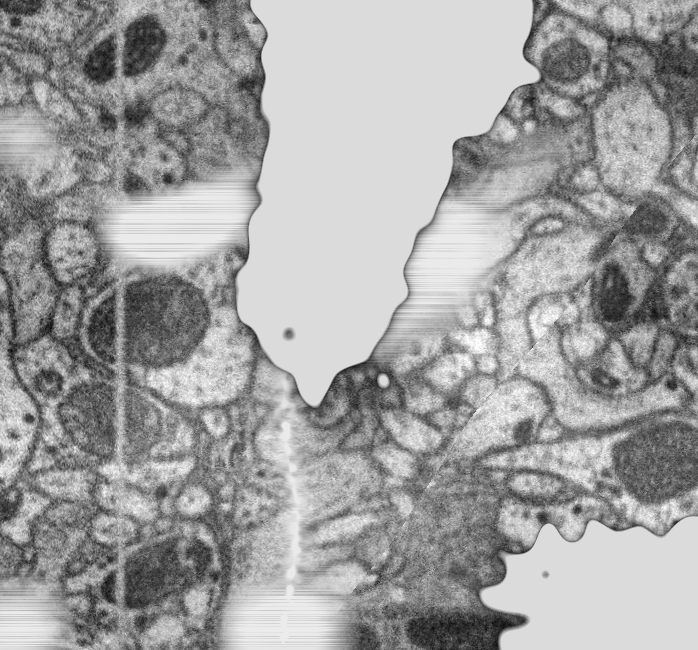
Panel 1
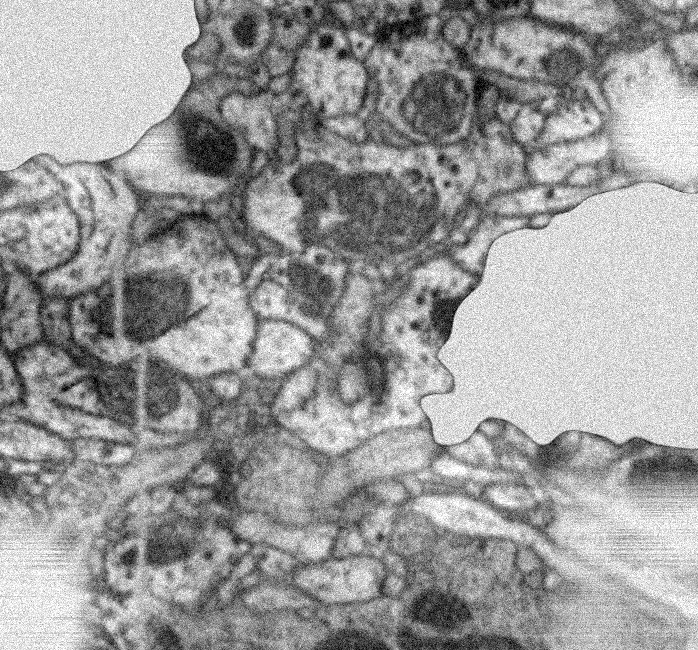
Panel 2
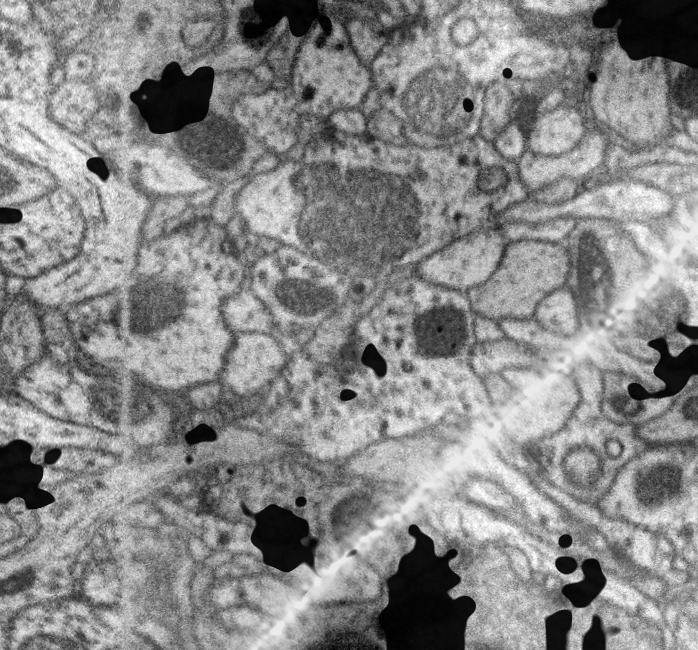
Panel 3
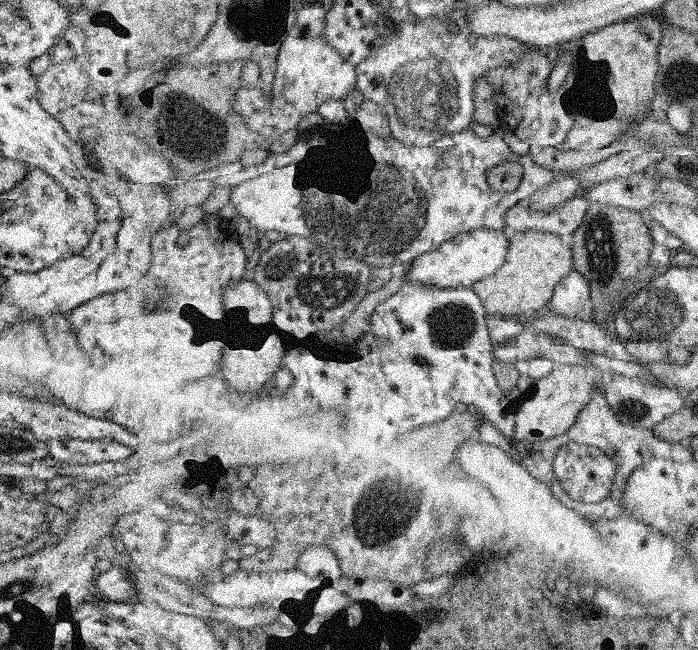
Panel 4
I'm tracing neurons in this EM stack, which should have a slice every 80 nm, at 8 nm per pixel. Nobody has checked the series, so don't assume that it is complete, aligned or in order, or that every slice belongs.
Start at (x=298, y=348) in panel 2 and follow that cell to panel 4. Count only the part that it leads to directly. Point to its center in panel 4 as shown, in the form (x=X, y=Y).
(x=256, y=357)

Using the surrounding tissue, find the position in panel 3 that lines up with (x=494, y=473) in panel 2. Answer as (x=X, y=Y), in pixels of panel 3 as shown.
(x=486, y=473)

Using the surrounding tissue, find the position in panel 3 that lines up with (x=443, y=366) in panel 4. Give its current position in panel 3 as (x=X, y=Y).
(x=433, y=373)

